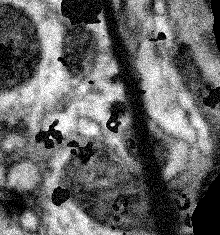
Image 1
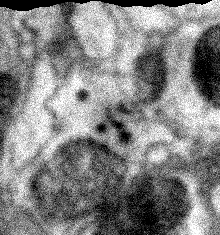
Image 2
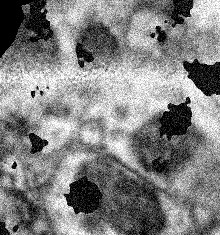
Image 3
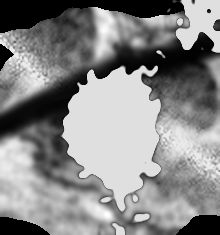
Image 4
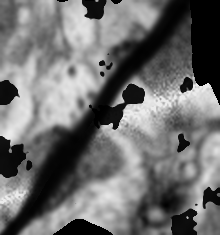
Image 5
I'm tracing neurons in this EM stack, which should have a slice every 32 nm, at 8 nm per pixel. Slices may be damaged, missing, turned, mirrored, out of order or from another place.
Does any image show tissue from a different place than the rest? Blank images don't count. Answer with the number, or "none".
none

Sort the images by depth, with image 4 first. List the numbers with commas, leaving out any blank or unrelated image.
4, 3, 5, 1, 2

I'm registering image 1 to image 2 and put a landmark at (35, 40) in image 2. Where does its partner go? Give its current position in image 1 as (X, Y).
(154, 12)

